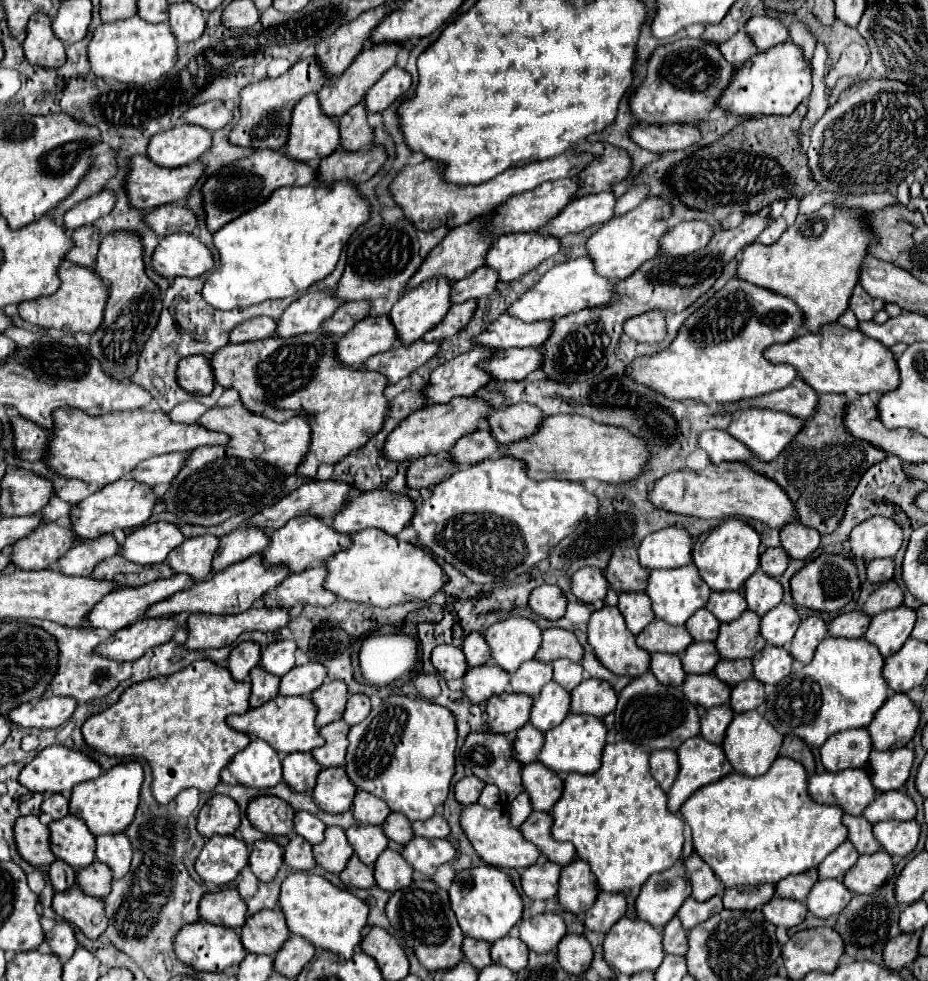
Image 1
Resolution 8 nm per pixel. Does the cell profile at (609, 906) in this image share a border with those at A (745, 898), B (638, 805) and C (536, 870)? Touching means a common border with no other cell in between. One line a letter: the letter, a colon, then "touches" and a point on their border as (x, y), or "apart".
A: apart
B: touches (612, 892)
C: apart

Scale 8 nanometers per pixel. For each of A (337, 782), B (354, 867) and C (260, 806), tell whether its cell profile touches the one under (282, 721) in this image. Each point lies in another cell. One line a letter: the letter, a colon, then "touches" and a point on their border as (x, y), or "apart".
A: apart
B: apart
C: apart

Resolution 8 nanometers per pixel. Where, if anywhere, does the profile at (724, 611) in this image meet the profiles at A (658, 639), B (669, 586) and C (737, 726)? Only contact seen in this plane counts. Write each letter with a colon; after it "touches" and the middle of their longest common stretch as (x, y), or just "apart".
A: apart
B: touches (707, 599)
C: apart

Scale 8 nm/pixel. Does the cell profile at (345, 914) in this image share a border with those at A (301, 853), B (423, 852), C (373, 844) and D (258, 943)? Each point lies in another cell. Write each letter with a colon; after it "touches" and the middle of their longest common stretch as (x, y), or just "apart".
A: touches (298, 871)
B: apart
C: apart
D: touches (285, 921)

